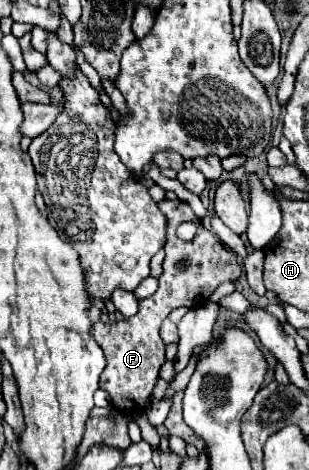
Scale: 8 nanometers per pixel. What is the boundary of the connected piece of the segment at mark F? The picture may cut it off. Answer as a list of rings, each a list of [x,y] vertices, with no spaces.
[[[164,200],[158,204],[168,220],[168,232],[166,232],[166,244],[164,244],[164,272],[160,276],[160,286],[154,296],[140,300],[138,314],[120,322],[108,322],[100,324],[96,322],[92,326],[92,336],[98,342],[98,346],[104,350],[104,356],[108,360],[108,366],[104,368],[100,376],[100,388],[110,394],[112,404],[120,406],[122,410],[130,414],[144,412],[150,404],[154,384],[158,380],[160,366],[166,364],[166,352],[164,342],[158,334],[162,320],[178,306],[194,308],[200,302],[206,302],[212,292],[226,280],[234,282],[242,268],[236,262],[234,254],[228,252],[220,240],[206,228],[198,228],[198,234],[190,242],[182,242],[176,238],[176,226],[180,222],[196,220],[196,214],[186,202],[180,200]]]

